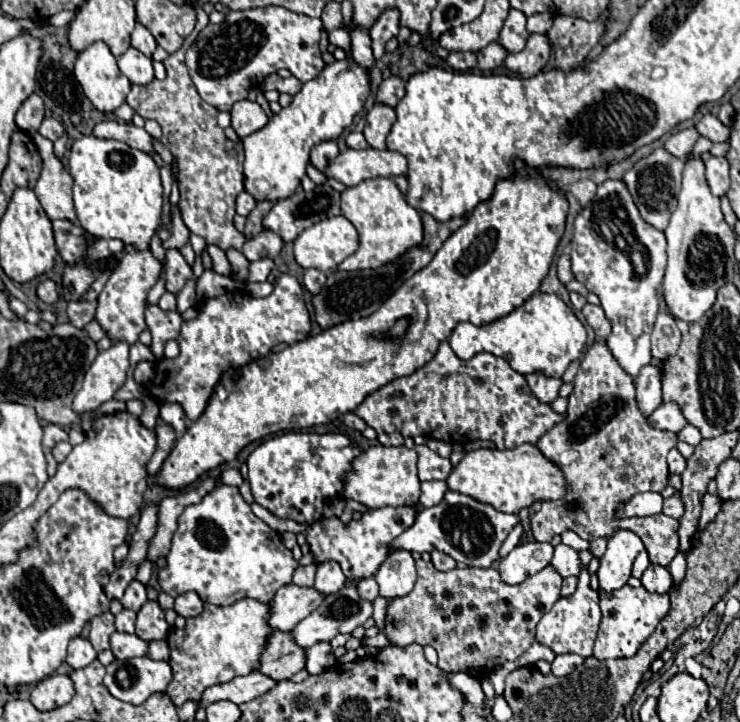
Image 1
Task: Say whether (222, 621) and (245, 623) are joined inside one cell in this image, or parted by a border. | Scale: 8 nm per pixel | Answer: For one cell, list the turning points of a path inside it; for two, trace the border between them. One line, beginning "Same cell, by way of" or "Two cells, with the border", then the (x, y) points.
Same cell, by way of (235, 620)

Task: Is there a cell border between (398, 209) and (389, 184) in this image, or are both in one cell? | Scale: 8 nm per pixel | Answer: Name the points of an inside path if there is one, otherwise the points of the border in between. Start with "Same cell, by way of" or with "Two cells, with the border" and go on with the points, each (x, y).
Same cell, by way of (394, 197)

